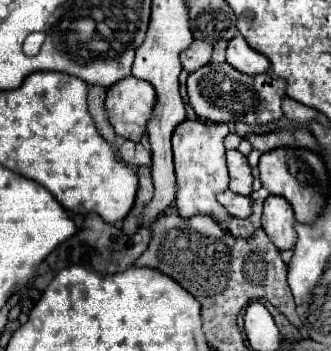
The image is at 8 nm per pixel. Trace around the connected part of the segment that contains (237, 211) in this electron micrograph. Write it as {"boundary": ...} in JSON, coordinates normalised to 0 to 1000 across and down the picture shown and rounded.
{"boundary":[[[674,544],[656,556],[656,573],[686,595],[686,607],[698,618],[728,618],[746,624],[758,613],[758,567],[752,561],[728,561],[716,550],[698,544]]]}

